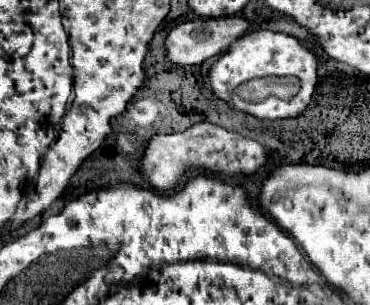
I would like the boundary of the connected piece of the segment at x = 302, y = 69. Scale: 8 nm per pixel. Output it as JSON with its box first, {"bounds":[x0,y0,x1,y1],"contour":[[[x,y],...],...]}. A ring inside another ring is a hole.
{"bounds":[209,31,317,121],"contour":[[[253,31],[247,33],[245,37],[233,41],[229,49],[209,67],[209,81],[211,81],[211,91],[215,97],[223,99],[229,103],[229,107],[249,113],[259,121],[273,121],[273,119],[291,119],[299,117],[305,107],[311,101],[313,87],[317,85],[317,57],[307,51],[295,37],[285,35],[285,33],[273,33],[273,31]],[[267,75],[293,75],[301,81],[299,93],[289,99],[289,101],[265,101],[265,103],[247,103],[235,95],[235,89],[253,77],[267,77]],[[233,103],[233,105],[231,105]]]}

